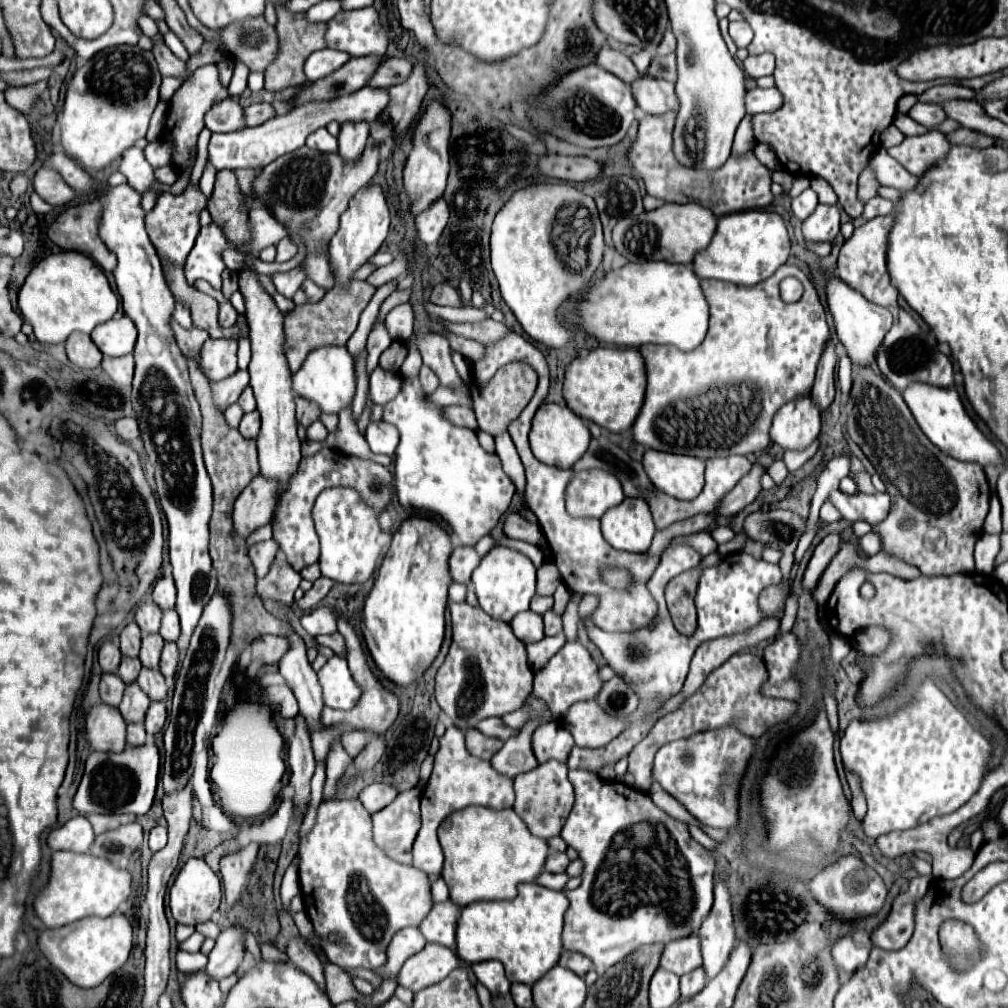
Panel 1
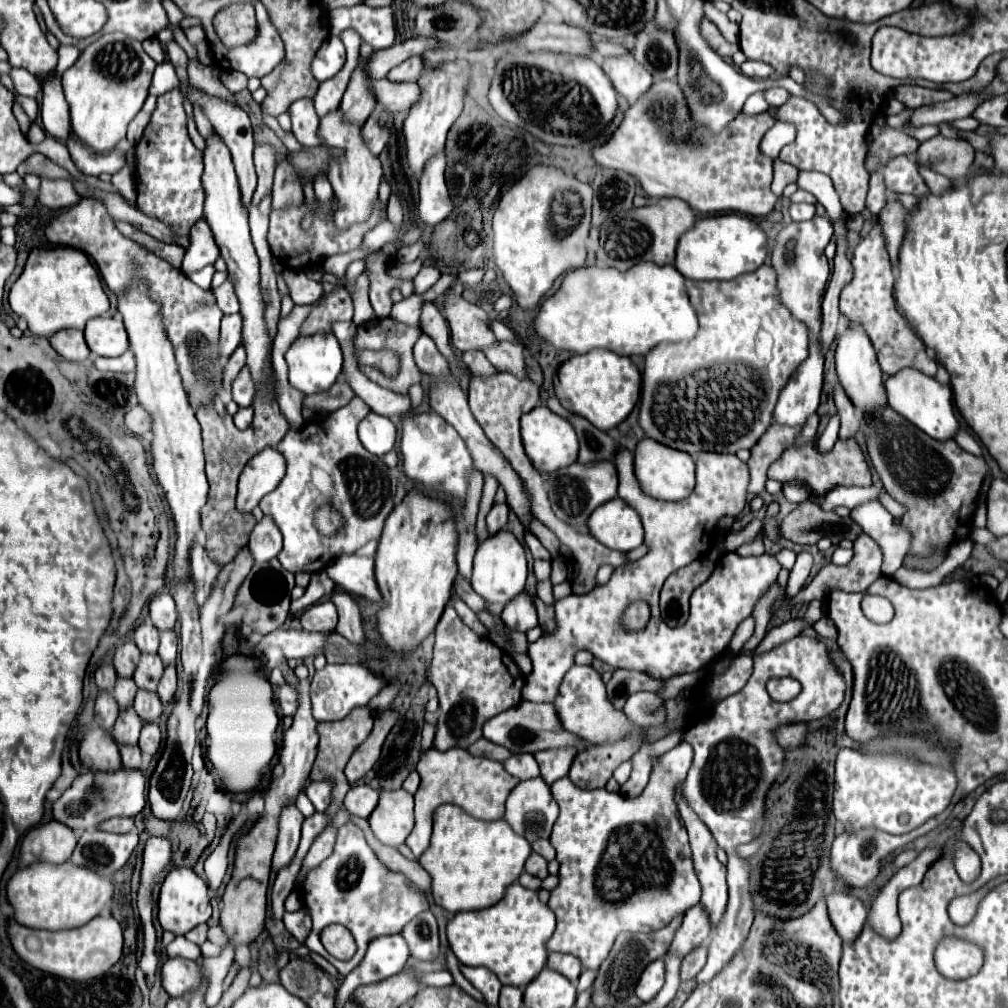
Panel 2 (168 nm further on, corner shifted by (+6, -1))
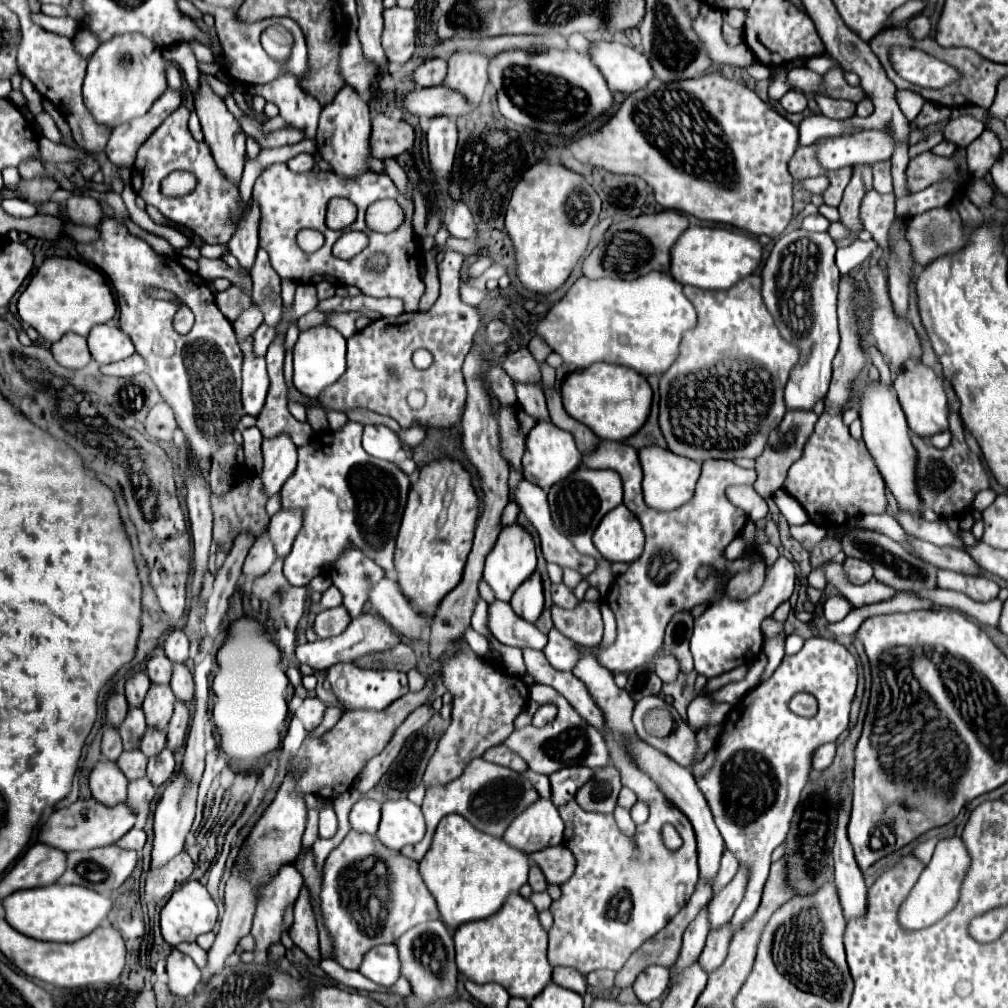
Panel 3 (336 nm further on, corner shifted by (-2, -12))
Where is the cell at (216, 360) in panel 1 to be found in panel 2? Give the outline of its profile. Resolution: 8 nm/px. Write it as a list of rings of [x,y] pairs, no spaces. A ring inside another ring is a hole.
[[[233,313],[233,315],[225,315],[221,321],[221,353],[225,357],[229,357],[237,345],[241,343],[241,329],[243,329],[243,315],[241,313]]]

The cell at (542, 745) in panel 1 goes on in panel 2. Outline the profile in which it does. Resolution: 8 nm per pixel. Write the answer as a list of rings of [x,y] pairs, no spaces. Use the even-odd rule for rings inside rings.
[[[575,747],[567,749],[549,749],[549,751],[539,751],[535,753],[535,759],[541,767],[541,777],[547,781],[547,785],[553,785],[557,779],[567,777],[569,767],[577,755]]]

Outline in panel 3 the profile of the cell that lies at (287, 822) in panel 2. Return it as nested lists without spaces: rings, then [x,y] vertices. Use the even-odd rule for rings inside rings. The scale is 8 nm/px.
[[[286,864],[281,872],[271,880],[269,886],[263,888],[261,900],[256,906],[251,936],[255,938],[255,962],[267,960],[267,948],[273,942],[281,940],[283,932],[283,912],[289,904],[293,904],[303,886],[303,876],[295,868],[295,864]]]

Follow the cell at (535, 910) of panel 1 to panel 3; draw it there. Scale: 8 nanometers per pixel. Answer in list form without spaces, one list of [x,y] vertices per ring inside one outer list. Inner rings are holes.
[[[511,894],[503,908],[487,920],[461,924],[455,932],[457,968],[471,982],[497,982],[511,996],[531,1002],[551,982],[551,964],[547,962],[547,932],[539,922],[535,906],[521,894]]]

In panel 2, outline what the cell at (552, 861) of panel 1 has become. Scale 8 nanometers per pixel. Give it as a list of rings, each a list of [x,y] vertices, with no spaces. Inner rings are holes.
[[[531,853],[531,857],[525,863],[525,871],[531,873],[533,877],[545,879],[547,877],[547,861],[543,857],[539,857],[537,853]]]

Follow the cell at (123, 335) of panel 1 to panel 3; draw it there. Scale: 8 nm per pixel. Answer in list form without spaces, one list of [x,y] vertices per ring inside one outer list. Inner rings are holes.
[[[109,324],[95,326],[87,336],[87,344],[93,360],[99,364],[113,364],[135,352],[133,342],[125,336],[125,332]]]

